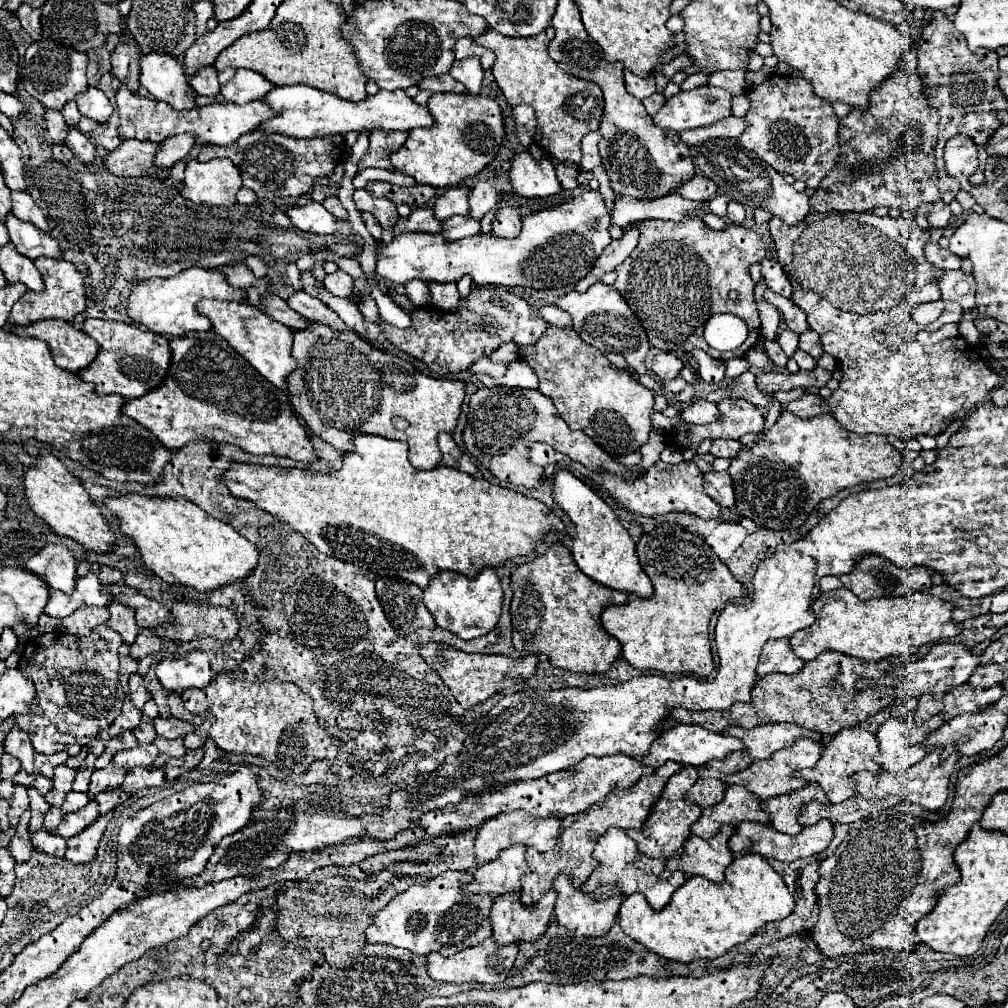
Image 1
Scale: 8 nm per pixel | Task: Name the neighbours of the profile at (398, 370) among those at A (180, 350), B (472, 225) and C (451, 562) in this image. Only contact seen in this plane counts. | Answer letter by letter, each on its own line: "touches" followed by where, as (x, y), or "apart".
A: touches (295, 411)
B: apart
C: touches (393, 439)

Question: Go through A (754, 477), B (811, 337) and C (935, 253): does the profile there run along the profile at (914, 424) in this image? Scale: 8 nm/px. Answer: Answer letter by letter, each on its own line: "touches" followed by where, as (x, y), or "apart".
A: touches (852, 431)
B: touches (819, 338)
C: touches (927, 260)

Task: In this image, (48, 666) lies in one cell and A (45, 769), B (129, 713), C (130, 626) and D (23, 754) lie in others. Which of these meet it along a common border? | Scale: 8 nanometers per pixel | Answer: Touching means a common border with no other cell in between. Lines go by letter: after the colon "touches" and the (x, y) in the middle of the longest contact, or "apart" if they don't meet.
A: touches (54, 752)
B: touches (118, 713)
C: touches (115, 631)
D: touches (27, 736)

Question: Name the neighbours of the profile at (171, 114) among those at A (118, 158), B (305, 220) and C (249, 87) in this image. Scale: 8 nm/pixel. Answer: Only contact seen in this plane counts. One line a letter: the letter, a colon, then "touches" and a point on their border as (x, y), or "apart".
A: touches (141, 140)
B: apart
C: touches (242, 104)

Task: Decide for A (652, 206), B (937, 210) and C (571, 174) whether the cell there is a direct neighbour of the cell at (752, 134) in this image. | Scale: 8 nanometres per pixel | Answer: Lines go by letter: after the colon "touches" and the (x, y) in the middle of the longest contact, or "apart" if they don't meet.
A: apart
B: touches (838, 155)
C: apart

